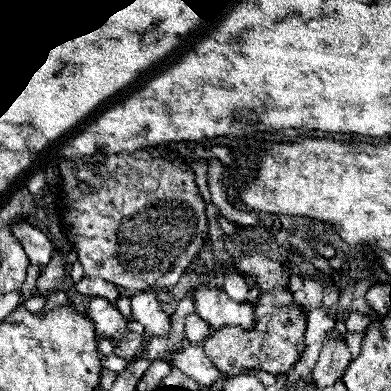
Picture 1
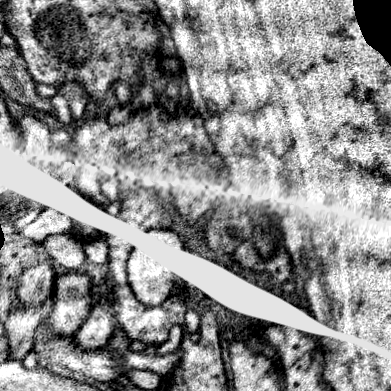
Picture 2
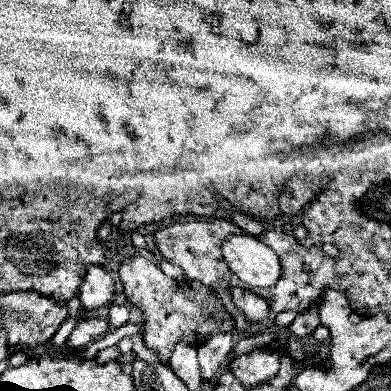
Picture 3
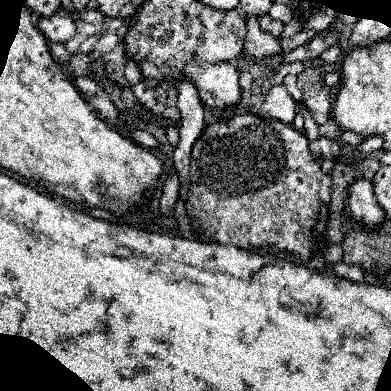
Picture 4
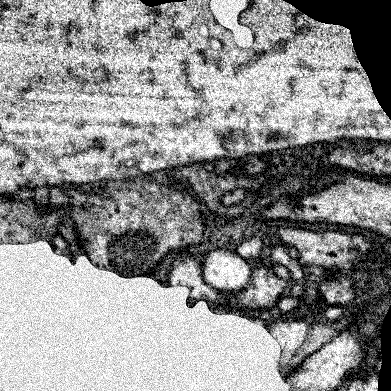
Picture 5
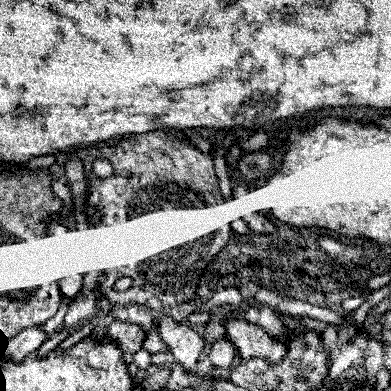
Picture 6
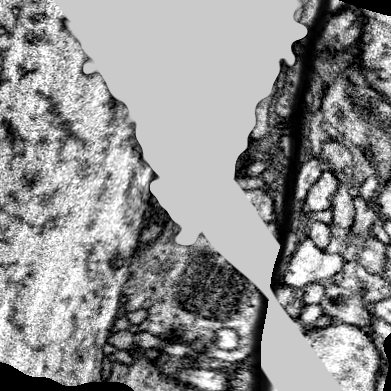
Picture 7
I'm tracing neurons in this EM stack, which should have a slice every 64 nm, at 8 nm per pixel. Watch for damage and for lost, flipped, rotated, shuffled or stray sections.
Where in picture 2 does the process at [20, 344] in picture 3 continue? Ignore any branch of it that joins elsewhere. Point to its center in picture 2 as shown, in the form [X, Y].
[9, 70]

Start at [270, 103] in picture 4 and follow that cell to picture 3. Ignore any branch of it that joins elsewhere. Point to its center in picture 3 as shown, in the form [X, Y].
[184, 362]

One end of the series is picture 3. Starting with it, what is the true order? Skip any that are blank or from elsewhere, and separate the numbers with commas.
3, 2, 5, 7, 6, 1, 4

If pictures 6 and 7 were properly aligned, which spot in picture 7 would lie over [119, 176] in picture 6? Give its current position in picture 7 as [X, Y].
[153, 308]

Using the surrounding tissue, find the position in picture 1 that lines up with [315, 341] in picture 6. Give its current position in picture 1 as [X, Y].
[288, 312]

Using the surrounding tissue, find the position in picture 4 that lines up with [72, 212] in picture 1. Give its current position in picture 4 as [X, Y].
[311, 210]

